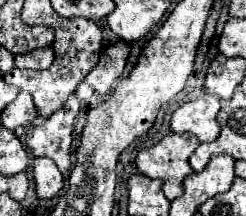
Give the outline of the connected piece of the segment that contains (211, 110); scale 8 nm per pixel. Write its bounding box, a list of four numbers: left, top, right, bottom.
[172,95,220,143]

